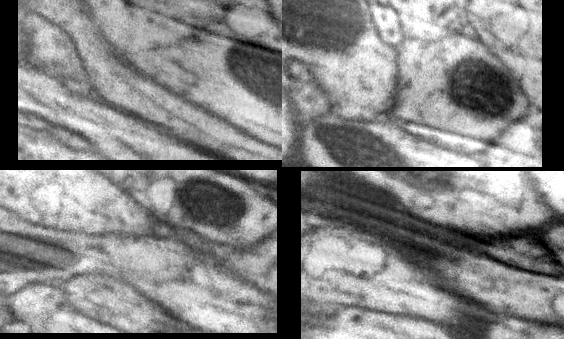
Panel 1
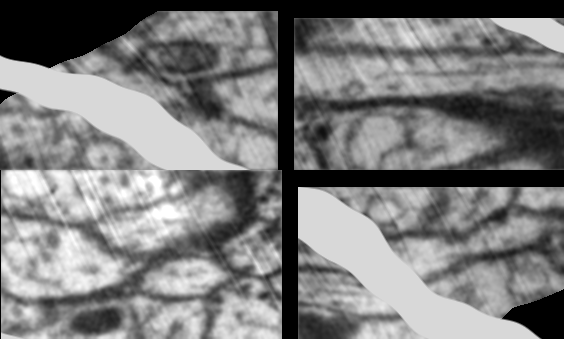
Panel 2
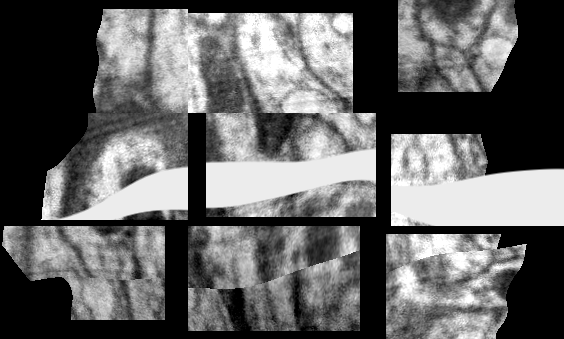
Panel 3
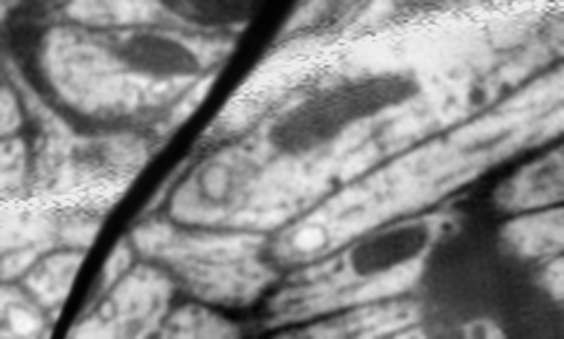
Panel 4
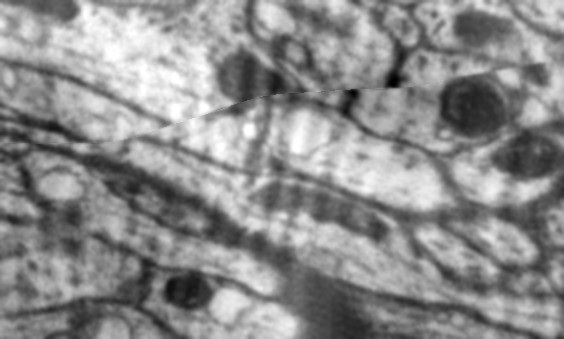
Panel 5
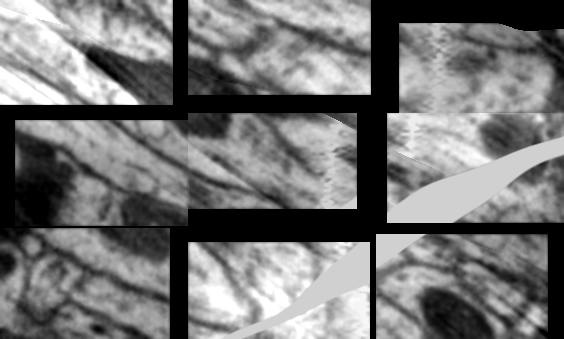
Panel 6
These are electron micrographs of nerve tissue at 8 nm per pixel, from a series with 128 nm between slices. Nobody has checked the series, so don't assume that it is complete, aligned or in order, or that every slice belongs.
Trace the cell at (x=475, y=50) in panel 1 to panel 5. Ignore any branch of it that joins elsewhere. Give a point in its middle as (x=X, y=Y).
(x=441, y=115)

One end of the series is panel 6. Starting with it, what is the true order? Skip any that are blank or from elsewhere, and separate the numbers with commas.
6, 4, 2, 3, 5, 1

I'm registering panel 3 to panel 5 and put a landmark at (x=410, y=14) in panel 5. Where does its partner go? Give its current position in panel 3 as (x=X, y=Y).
(x=466, y=49)

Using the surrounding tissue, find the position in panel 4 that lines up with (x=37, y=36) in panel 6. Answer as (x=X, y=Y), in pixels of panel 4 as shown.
(x=477, y=57)

